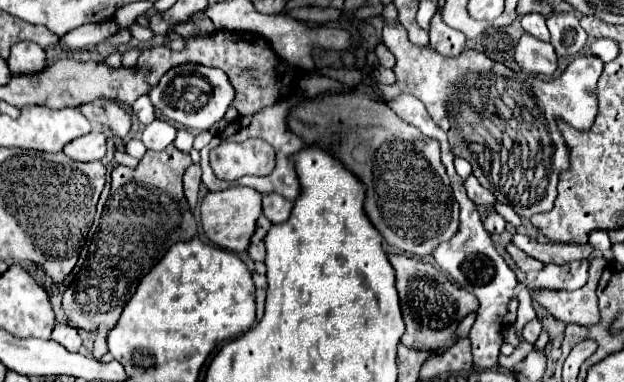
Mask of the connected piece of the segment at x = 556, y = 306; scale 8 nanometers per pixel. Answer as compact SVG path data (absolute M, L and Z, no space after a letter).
M591 258L589 280L583 288L573 292L535 292L535 298L545 306L557 320L565 324L593 326L601 320L597 306L597 284L607 266L605 258Z

